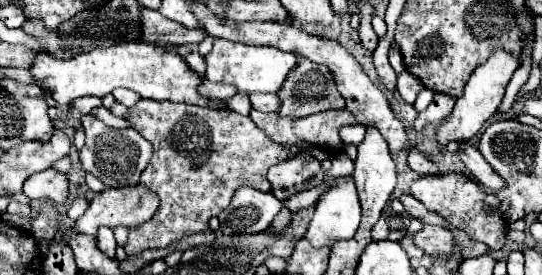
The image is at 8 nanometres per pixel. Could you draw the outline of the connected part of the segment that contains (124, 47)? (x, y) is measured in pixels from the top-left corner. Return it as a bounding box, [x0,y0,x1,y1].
[28,43,224,107]

